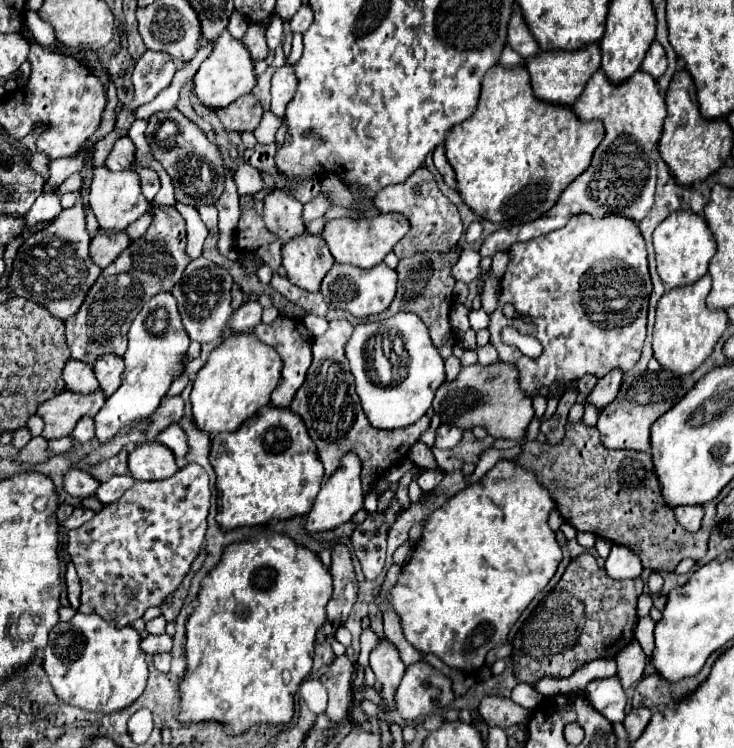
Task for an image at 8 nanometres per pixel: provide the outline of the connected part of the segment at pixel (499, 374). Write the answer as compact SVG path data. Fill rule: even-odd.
M498 362L488 368L484 368L480 364L462 368L462 372L458 374L458 378L454 382L444 382L436 390L432 408L440 416L442 424L454 424L464 430L482 426L488 430L488 434L492 434L496 438L512 438L512 440L522 440L530 420L534 418L532 398L528 398L520 390L516 368L512 368L510 364L504 364L504 362ZM478 384L482 384L482 386L490 384L490 386L488 386L488 390L478 390Z

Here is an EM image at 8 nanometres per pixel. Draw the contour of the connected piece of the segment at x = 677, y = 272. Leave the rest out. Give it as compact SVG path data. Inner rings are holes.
M674 212L664 220L654 232L654 250L656 250L656 270L666 288L678 288L694 284L708 272L708 262L716 252L716 240L706 228L706 220L692 212Z

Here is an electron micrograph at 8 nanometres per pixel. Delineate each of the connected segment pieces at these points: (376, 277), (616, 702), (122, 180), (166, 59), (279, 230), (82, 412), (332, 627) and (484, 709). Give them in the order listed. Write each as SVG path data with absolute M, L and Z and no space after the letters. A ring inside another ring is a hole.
M384 262L376 264L374 268L356 268L356 266L346 266L346 264L334 264L332 270L324 276L320 294L324 296L326 304L330 308L340 308L350 312L352 316L364 318L364 316L374 316L384 312L390 302L394 300L396 294L396 272L388 268Z
M614 674L610 678L594 680L586 686L586 694L592 706L606 716L610 722L622 722L626 712L626 692L620 684L620 678Z
M96 168L92 186L90 186L90 208L98 220L98 228L112 234L112 232L122 232L126 230L134 220L138 220L144 212L148 212L150 204L142 196L140 190L140 180L134 172L122 170L122 172L112 172L108 168Z
M150 50L142 54L132 74L132 82L136 88L134 100L128 106L122 106L122 112L118 114L118 120L116 120L116 128L122 134L134 122L134 110L150 102L160 90L164 90L172 82L174 74L176 74L176 64L172 56L164 52L150 52Z
M276 188L272 194L264 198L262 218L266 222L266 228L282 242L288 242L304 234L302 204L284 190Z
M70 390L60 392L52 400L46 400L38 408L38 416L44 420L42 436L46 440L58 440L70 436L76 422L82 416L96 416L96 412L104 406L104 392L98 390L90 396L80 396Z
M336 544L332 548L332 598L326 606L326 622L318 630L318 642L324 642L334 636L336 628L346 622L358 594L356 578L354 578L354 566L348 554L348 548L344 544Z
M486 696L480 702L480 714L488 726L500 726L508 730L510 726L522 722L528 716L528 710L516 706L510 698Z

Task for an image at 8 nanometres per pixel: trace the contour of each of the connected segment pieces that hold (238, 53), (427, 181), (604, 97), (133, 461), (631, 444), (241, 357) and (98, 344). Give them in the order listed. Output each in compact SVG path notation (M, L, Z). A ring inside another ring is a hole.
M224 30L222 36L216 40L210 56L200 64L200 68L194 76L194 96L198 98L198 102L202 106L206 106L210 110L218 110L218 108L226 108L236 98L250 94L254 84L256 84L254 64L250 60L248 50L242 46L242 42L232 38L232 34L228 30Z
M426 166L418 168L406 182L382 188L374 198L374 206L382 214L388 214L388 212L404 214L410 222L410 232L394 248L394 254L398 258L410 258L410 256L414 256L414 252L444 254L460 244L460 238L464 232L462 222L460 222L460 214L458 214L456 206L438 190L438 184Z
M598 70L586 84L582 96L572 106L572 112L578 120L600 120L604 124L604 140L594 152L592 164L580 174L562 194L560 200L548 210L540 220L502 228L484 238L480 256L494 256L496 252L506 252L516 242L526 242L536 236L548 234L550 230L562 228L568 218L576 214L590 214L596 218L618 214L634 222L640 222L654 204L654 186L656 186L656 160L654 150L662 134L662 122L666 118L666 104L658 92L656 80L646 72L638 70L628 82L612 86L604 72Z
M160 442L138 444L128 456L128 468L136 480L164 480L178 472L172 450Z
M660 370L660 372L644 372L644 374L630 374L624 378L618 396L610 402L598 416L598 430L602 444L614 450L650 450L650 426L656 418L668 412L680 396L686 394L686 384L680 376Z
M250 334L226 336L222 346L210 354L206 366L196 374L190 394L196 426L206 434L236 432L236 428L270 402L272 390L280 382L280 372L282 360L276 350Z
M156 208L156 210L152 210L152 224L146 230L146 234L142 238L134 240L116 258L116 264L110 264L98 276L98 280L88 290L88 296L86 296L84 304L80 306L80 312L76 312L76 316L66 320L66 342L72 350L72 358L80 360L80 362L86 362L86 364L92 364L104 354L124 356L128 328L130 328L132 320L136 318L136 314L140 312L140 308L144 306L144 302L150 300L152 296L156 296L158 292L172 290L172 286L182 278L182 272L190 264L190 256L186 256L184 248L186 248L186 222L178 214L178 210L176 208Z

